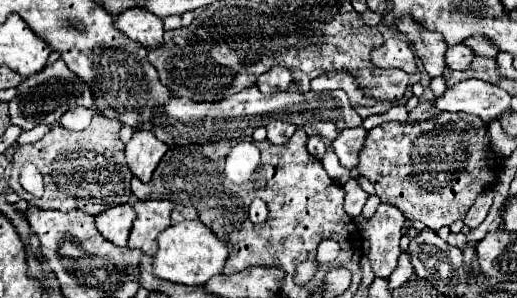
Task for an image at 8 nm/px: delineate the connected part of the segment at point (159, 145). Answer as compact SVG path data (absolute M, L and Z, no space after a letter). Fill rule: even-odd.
M137 131L133 133L131 141L125 145L125 157L131 173L147 183L159 165L161 157L165 155L167 145L159 141L151 131Z

